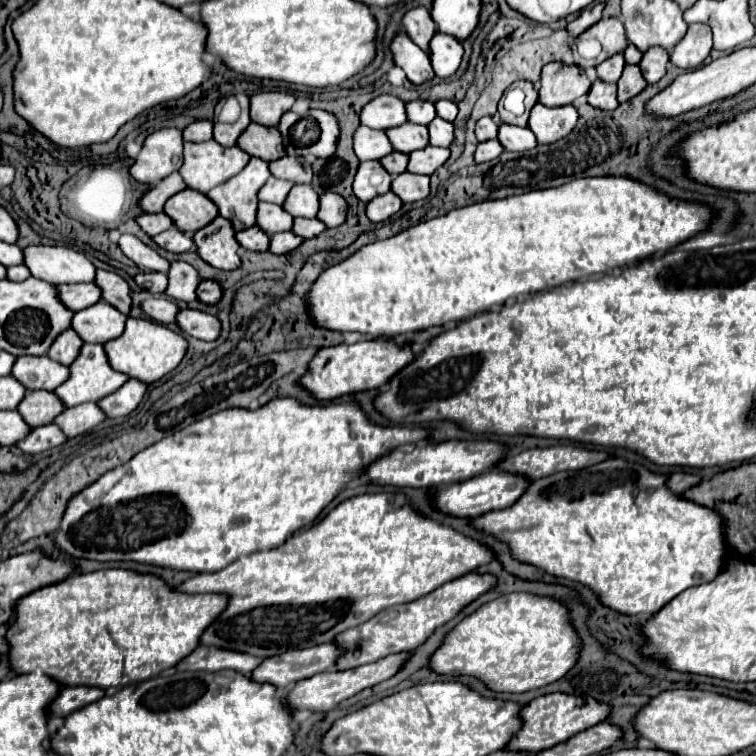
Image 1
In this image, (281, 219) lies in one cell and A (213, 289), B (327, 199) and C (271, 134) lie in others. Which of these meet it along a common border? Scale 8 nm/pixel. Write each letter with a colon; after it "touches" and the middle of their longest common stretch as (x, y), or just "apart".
A: apart
B: apart
C: apart

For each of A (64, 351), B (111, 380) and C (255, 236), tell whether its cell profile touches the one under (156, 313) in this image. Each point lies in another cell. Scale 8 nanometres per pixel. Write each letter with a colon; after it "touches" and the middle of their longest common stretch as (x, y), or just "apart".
A: apart
B: apart
C: apart

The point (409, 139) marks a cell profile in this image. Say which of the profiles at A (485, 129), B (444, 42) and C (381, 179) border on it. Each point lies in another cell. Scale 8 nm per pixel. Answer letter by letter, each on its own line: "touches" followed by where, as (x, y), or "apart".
A: apart
B: apart
C: apart

